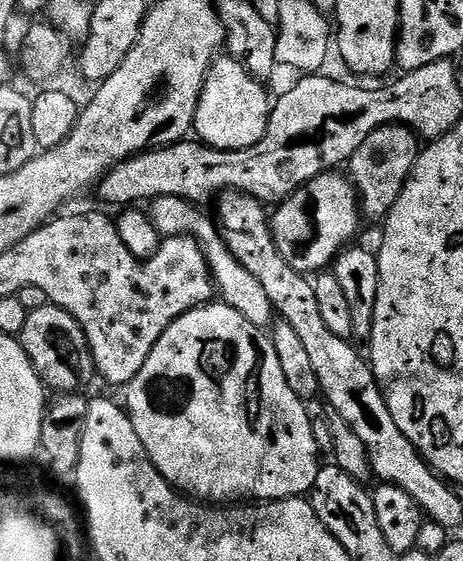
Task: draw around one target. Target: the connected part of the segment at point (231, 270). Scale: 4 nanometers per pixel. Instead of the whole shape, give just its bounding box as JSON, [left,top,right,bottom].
[149,196,272,330]

